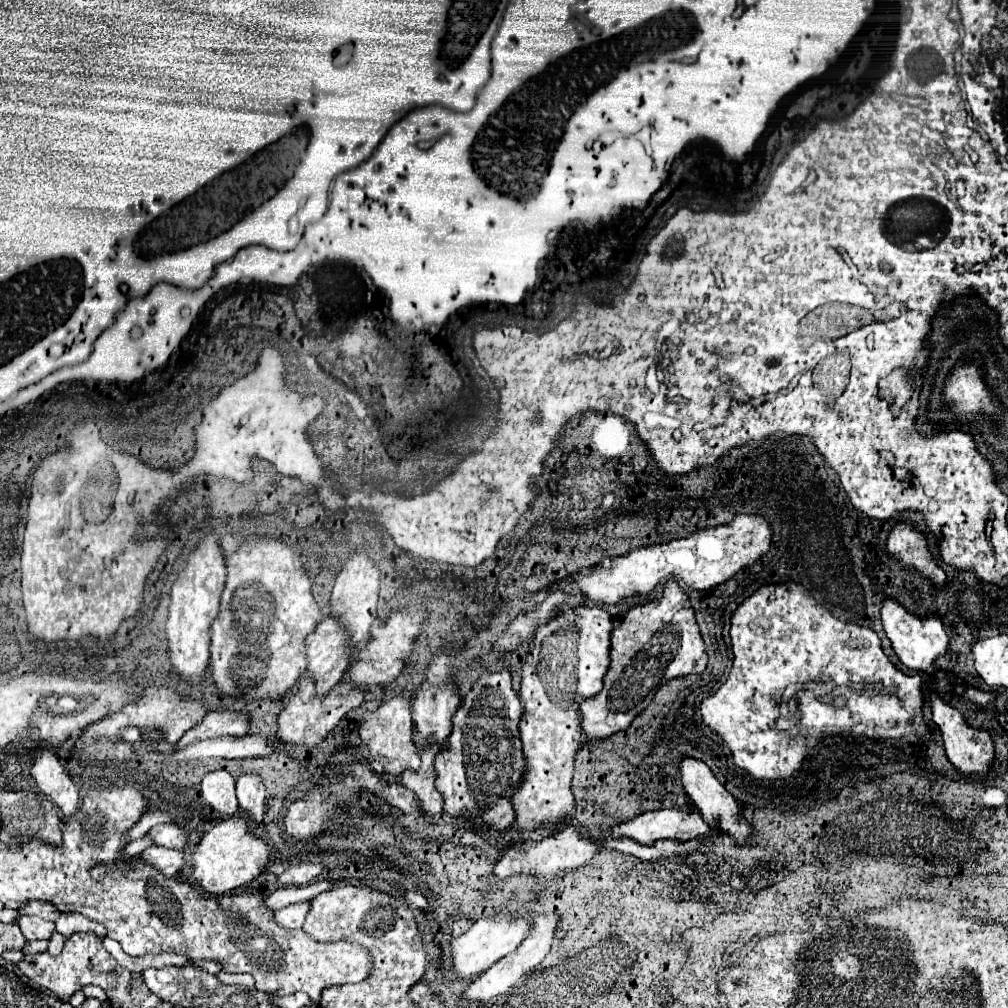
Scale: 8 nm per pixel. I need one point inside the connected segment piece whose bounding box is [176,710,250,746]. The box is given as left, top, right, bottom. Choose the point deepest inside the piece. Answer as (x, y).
(222, 722)

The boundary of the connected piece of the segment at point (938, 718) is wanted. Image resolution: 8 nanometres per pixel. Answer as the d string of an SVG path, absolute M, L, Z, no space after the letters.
M930 688L930 706L932 706L932 720L934 724L940 728L942 732L942 740L944 740L944 750L948 760L960 770L960 772L988 772L992 760L994 760L994 746L992 746L992 738L986 730L976 730L972 726L968 726L968 722L964 720L964 714L960 710L956 710L952 704L948 704L938 692L934 692Z

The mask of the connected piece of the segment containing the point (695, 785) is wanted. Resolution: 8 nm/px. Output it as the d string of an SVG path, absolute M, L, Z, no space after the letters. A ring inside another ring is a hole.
M684 758L680 762L680 782L688 794L688 798L694 802L694 806L700 810L702 818L710 824L710 826L720 826L720 830L726 834L730 834L732 838L736 838L736 842L742 844L742 840L748 840L752 836L752 826L744 822L742 818L742 808L738 806L738 802L734 800L734 796L716 780L716 776L712 774L712 770L702 762L702 760L696 760L696 758ZM720 816L720 822L716 822L714 818Z

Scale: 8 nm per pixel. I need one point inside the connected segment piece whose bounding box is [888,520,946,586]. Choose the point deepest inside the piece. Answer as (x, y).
(908, 544)

